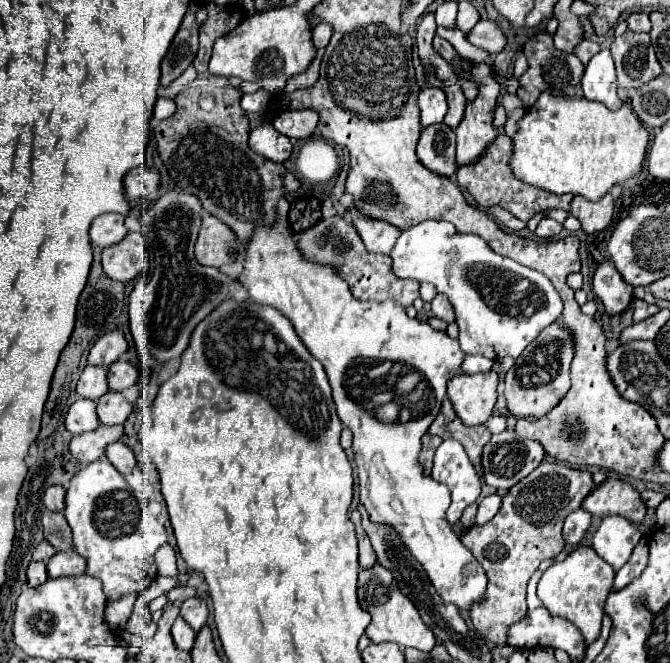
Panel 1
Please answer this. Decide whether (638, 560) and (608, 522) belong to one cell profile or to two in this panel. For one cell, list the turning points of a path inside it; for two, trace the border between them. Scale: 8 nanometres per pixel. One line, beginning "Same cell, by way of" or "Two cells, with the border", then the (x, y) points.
Two cells, with the border (616, 570), (621, 569), (627, 563), (629, 557), (633, 554), (634, 548), (644, 536)

